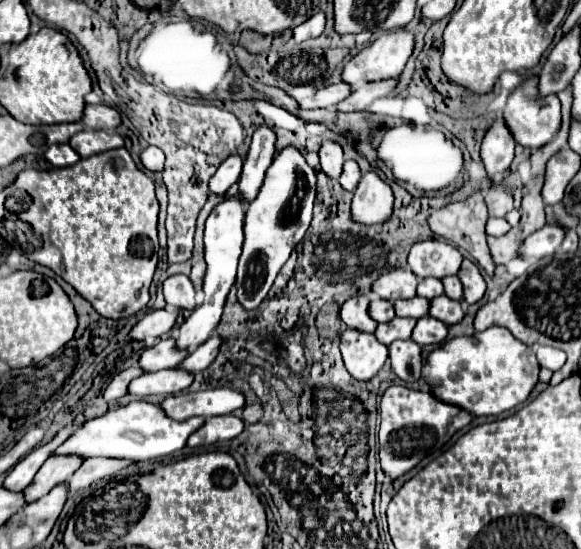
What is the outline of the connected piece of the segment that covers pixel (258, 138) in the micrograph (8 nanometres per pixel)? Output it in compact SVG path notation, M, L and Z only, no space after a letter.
M268 127L256 129L256 133L252 137L250 153L244 161L242 175L238 181L240 197L244 203L250 203L258 195L262 181L264 181L266 167L270 167L270 163L274 159L274 143L276 143L276 135Z

